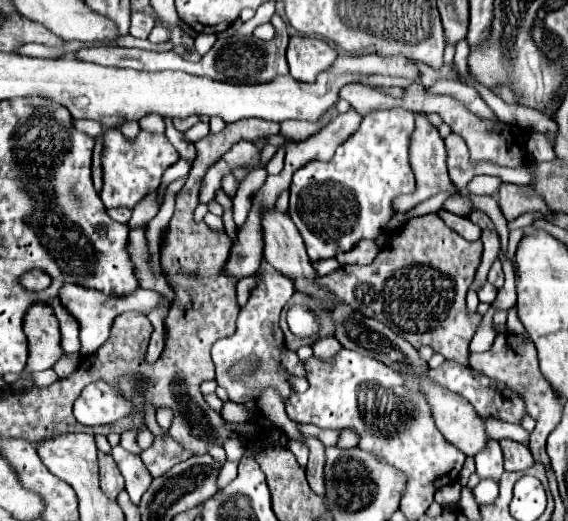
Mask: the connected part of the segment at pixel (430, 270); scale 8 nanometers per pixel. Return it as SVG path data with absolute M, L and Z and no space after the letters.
M436 213L424 217L410 217L398 229L400 231L392 231L388 235L388 245L382 247L374 263L338 267L334 273L324 275L318 281L326 285L340 301L348 303L350 307L358 309L368 317L376 317L378 321L386 323L392 331L408 339L416 349L422 345L430 345L436 353L444 355L446 359L468 367L468 345L482 321L482 315L468 315L464 299L474 279L476 267L480 265L480 242L468 242L452 229L442 231L442 219Z

